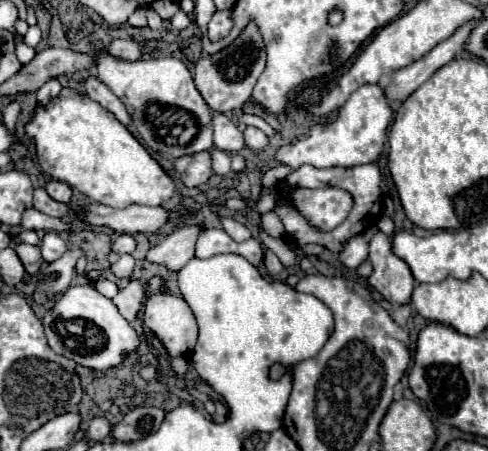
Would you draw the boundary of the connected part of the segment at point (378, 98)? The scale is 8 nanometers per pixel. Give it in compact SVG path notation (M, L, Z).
M379 85L361 87L349 97L345 107L341 107L341 111L337 111L335 121L323 123L323 125L317 123L311 127L309 137L301 139L293 145L279 147L279 151L275 153L275 161L289 165L291 169L299 169L301 165L329 169L329 167L355 167L355 165L373 163L379 157L379 153L383 151L391 115L393 115L393 111Z

